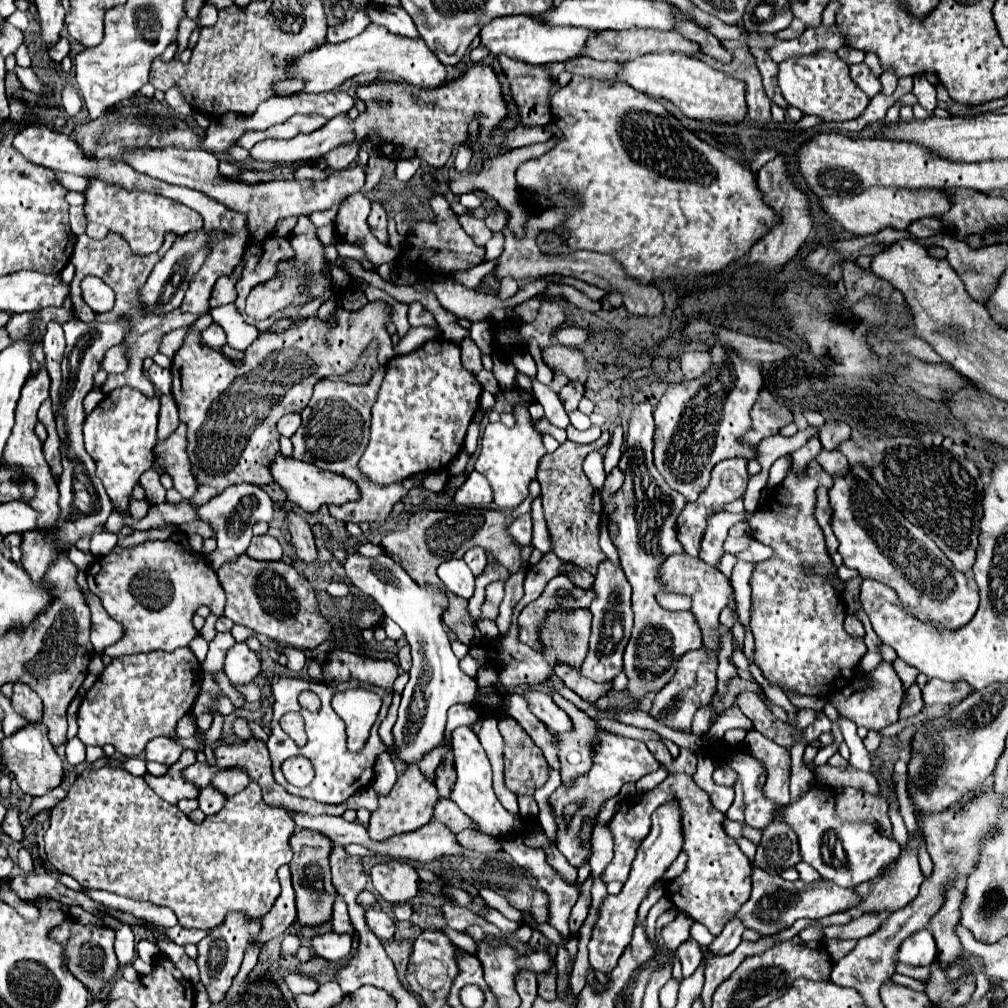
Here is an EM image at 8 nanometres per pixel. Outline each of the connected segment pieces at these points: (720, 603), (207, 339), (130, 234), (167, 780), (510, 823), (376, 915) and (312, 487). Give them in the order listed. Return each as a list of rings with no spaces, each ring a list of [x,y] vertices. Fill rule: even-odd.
[[[671,554],[659,568],[659,584],[663,586],[663,592],[669,592],[669,586],[677,594],[691,596],[691,612],[701,628],[703,634],[703,648],[709,650],[709,654],[719,654],[719,612],[727,606],[729,594],[731,594],[731,582],[725,580],[725,576],[709,564],[703,564],[698,557],[687,554]],[[703,590],[703,592],[697,592]]]
[[[215,322],[205,328],[205,330],[201,332],[201,336],[203,336],[203,344],[207,344],[209,348],[215,348],[215,350],[221,350],[221,348],[225,346],[225,342],[227,342],[223,328]]]
[[[91,180],[89,190],[85,192],[85,216],[89,222],[103,224],[109,232],[117,232],[125,236],[125,240],[131,244],[133,252],[139,256],[157,252],[163,244],[165,232],[177,232],[179,236],[201,230],[203,218],[199,212],[163,196],[153,196],[147,192],[127,192],[119,190],[111,184],[103,184],[101,180]]]
[[[185,750],[181,754],[181,758],[167,770],[167,774],[154,776],[146,773],[143,778],[165,802],[177,804],[183,798],[197,798],[199,796],[199,788],[188,782],[183,775],[183,770],[191,764],[195,764],[195,752]]]
[[[459,726],[451,733],[451,742],[457,768],[457,780],[451,790],[451,800],[473,820],[475,828],[481,834],[493,836],[493,838],[507,838],[511,834],[519,834],[525,829],[525,822],[522,818],[518,819],[501,806],[497,800],[493,786],[491,786],[491,764],[487,754],[483,752],[481,742],[475,738],[475,732],[467,726]]]
[[[367,908],[367,910],[365,910],[365,918],[367,918],[367,924],[371,926],[373,934],[375,934],[381,942],[387,942],[387,940],[393,938],[393,934],[395,934],[395,922],[393,922],[393,918],[389,918],[383,910]]]
[[[279,454],[275,458],[273,476],[275,476],[277,484],[287,492],[289,500],[299,504],[305,512],[319,512],[323,506],[343,506],[347,502],[357,502],[361,498],[357,484],[353,480],[349,480],[347,476],[319,470],[315,464],[301,462],[301,460],[295,460],[289,456],[285,458],[283,454]]]

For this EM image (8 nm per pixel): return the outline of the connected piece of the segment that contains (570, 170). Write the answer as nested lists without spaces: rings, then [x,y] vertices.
[[[573,76],[571,82],[565,88],[559,88],[553,94],[551,114],[555,118],[555,126],[561,130],[561,136],[555,136],[557,144],[549,152],[545,152],[541,158],[523,162],[515,172],[517,186],[521,188],[521,196],[525,198],[525,204],[536,204],[536,213],[547,210],[547,208],[563,208],[565,210],[565,220],[561,222],[561,226],[569,234],[567,246],[571,250],[591,250],[591,252],[611,254],[621,264],[625,274],[629,278],[633,278],[635,282],[643,284],[643,286],[653,284],[655,280],[675,278],[675,276],[691,278],[691,276],[719,274],[731,262],[745,256],[757,240],[761,240],[767,232],[771,232],[775,228],[775,224],[779,224],[779,214],[765,204],[763,192],[759,190],[757,178],[755,178],[755,174],[751,170],[741,166],[737,160],[729,158],[725,152],[721,152],[721,150],[709,146],[707,142],[699,140],[661,102],[651,100],[643,92],[633,90],[629,84],[607,84],[607,80]]]

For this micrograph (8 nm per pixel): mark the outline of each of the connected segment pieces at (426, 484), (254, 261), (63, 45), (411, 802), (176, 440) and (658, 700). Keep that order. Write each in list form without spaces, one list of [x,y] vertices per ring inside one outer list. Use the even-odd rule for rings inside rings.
[[[429,472],[425,478],[423,478],[423,488],[431,490],[431,492],[439,492],[443,488],[443,482],[447,482],[447,472]]]
[[[271,234],[267,236],[265,240],[251,240],[247,250],[245,250],[245,256],[243,256],[243,272],[235,284],[235,290],[237,290],[237,300],[235,300],[235,306],[237,310],[241,312],[243,320],[251,326],[255,326],[259,332],[265,332],[269,330],[277,320],[283,318],[283,312],[265,320],[265,322],[257,322],[253,318],[249,318],[245,314],[245,298],[247,294],[259,286],[259,284],[265,284],[273,278],[279,276],[279,262],[283,260],[293,260],[295,252],[289,244],[287,238],[281,238],[277,234]]]
[[[61,37],[59,42],[53,47],[47,50],[50,58],[57,63],[61,63],[65,56],[70,51],[70,43],[67,39]]]
[[[407,768],[407,772],[403,772],[397,782],[395,782],[395,788],[393,792],[389,792],[387,796],[379,796],[379,810],[373,812],[369,824],[367,824],[367,832],[369,832],[369,838],[371,840],[387,840],[395,834],[403,834],[403,832],[413,832],[413,830],[419,830],[421,826],[429,824],[431,816],[433,816],[433,808],[435,808],[435,802],[437,802],[439,794],[437,794],[437,788],[433,782],[429,782],[421,772],[419,768]]]
[[[179,424],[177,430],[153,448],[155,462],[163,468],[165,474],[173,478],[173,488],[187,500],[195,494],[195,478],[191,476],[189,458],[187,458],[187,428]]]
[[[703,648],[687,652],[677,662],[675,676],[655,696],[649,714],[653,718],[661,720],[663,724],[667,724],[669,728],[677,728],[681,732],[687,732],[691,728],[691,720],[693,720],[693,714],[697,712],[697,708],[707,704],[707,700],[715,694],[715,686],[717,686],[715,670],[717,670],[717,658],[715,660],[707,660],[707,652],[703,652]]]

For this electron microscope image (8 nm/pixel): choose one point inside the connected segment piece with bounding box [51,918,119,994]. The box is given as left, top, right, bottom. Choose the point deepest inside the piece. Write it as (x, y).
(89, 953)

